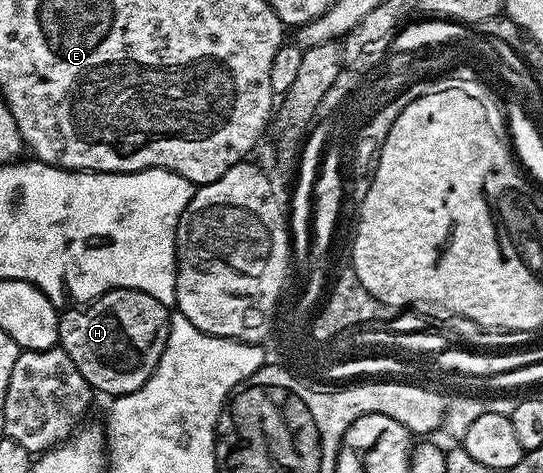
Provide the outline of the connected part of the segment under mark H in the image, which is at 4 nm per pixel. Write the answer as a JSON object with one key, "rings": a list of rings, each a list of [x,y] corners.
{"rings":[[[112,288],[88,304],[70,306],[60,313],[57,322],[59,346],[79,366],[94,393],[106,392],[109,398],[126,396],[155,370],[169,337],[170,309],[151,298],[151,294],[130,288]]]}

